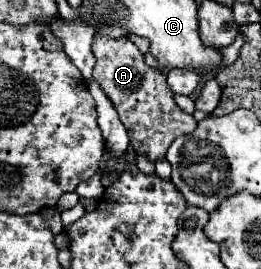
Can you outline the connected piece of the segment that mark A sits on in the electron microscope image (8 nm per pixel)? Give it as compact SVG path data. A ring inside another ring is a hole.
M94 35L92 53L96 57L94 79L102 85L104 93L114 103L122 125L130 135L130 143L136 155L146 155L150 161L164 159L166 149L172 145L176 137L188 135L196 129L196 119L184 113L172 99L172 89L166 83L166 73L162 69L154 69L146 65L144 55L138 47L128 39L112 39Z

